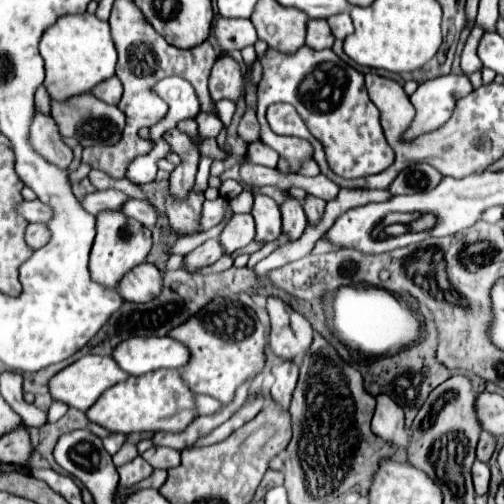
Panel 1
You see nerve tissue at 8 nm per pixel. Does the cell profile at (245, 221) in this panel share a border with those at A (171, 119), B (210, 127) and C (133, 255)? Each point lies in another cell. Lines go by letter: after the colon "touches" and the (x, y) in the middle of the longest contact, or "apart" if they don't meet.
A: apart
B: apart
C: apart

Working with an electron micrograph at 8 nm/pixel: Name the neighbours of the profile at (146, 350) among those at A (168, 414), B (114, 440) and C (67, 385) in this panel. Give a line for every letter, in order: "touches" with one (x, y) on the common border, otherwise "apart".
A: touches (155, 370)
B: apart
C: touches (119, 366)

